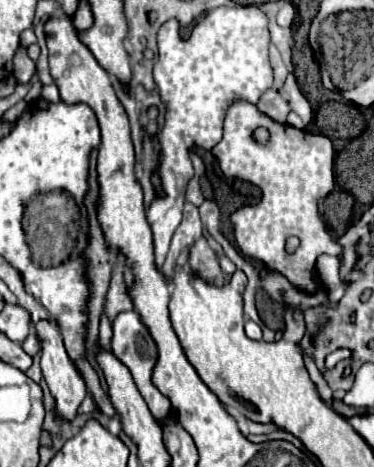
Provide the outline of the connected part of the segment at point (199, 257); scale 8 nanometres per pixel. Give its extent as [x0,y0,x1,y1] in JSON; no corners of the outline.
[189,237,223,285]

